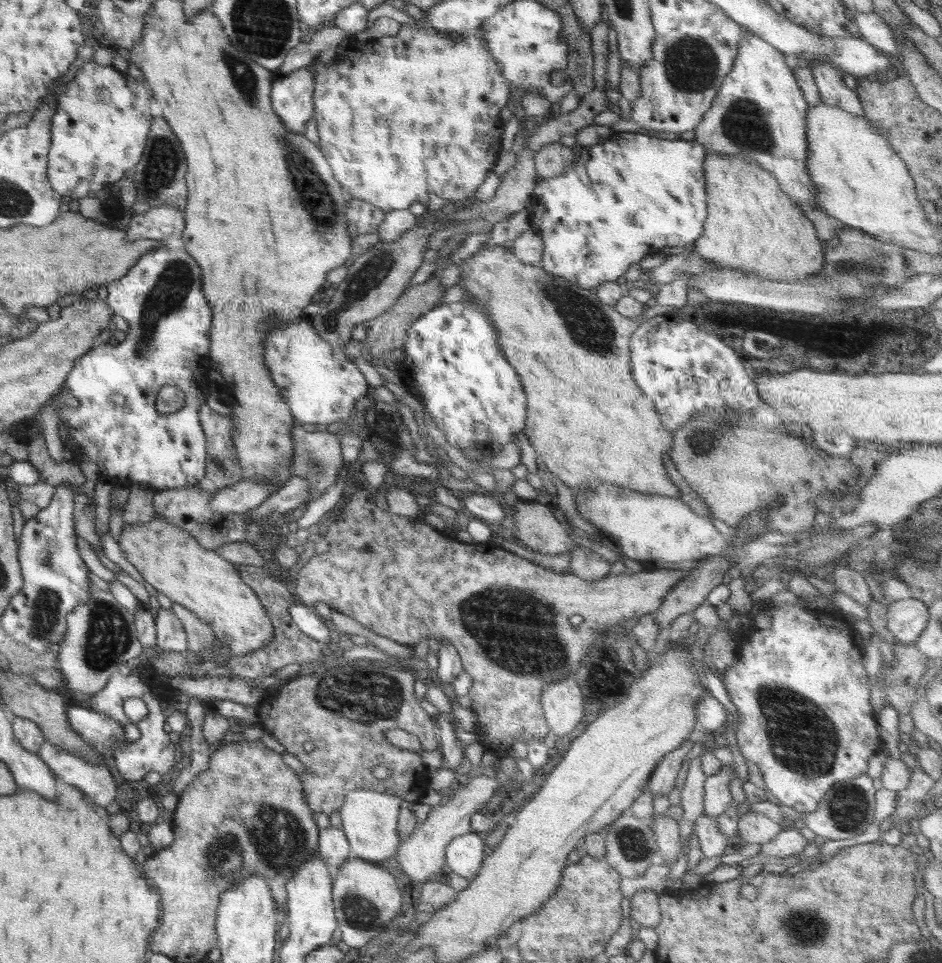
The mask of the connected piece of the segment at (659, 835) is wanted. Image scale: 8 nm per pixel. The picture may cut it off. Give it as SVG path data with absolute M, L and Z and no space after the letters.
M667 812L653 814L652 830L658 844L658 854L662 857L662 864L674 863L681 854L679 821L670 818Z

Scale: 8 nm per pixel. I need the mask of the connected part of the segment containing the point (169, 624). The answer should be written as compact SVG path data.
M160 608L156 618L155 627L157 646L164 652L185 652L187 649L187 634L182 622L170 610Z

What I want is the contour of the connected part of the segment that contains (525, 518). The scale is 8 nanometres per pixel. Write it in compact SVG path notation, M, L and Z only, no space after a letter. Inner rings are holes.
M515 502L512 508L512 517L518 529L517 538L530 548L532 551L548 556L556 556L558 554L570 553L576 546L570 538L569 534L565 531L566 528L553 516L549 508L538 502Z

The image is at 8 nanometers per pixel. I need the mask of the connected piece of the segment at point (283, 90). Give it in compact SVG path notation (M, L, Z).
M314 65L274 79L271 88L271 103L274 113L289 129L289 132L305 134L305 126L313 116Z

